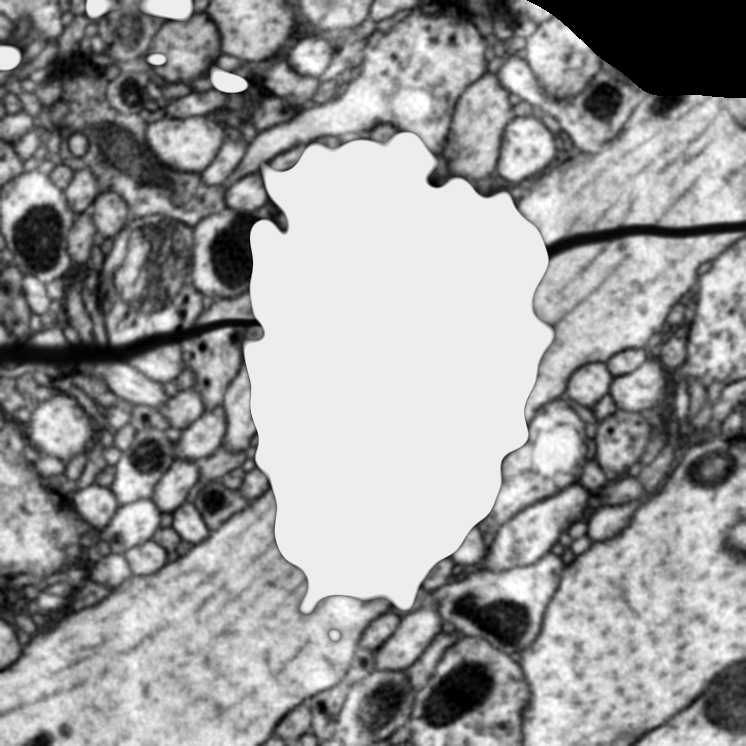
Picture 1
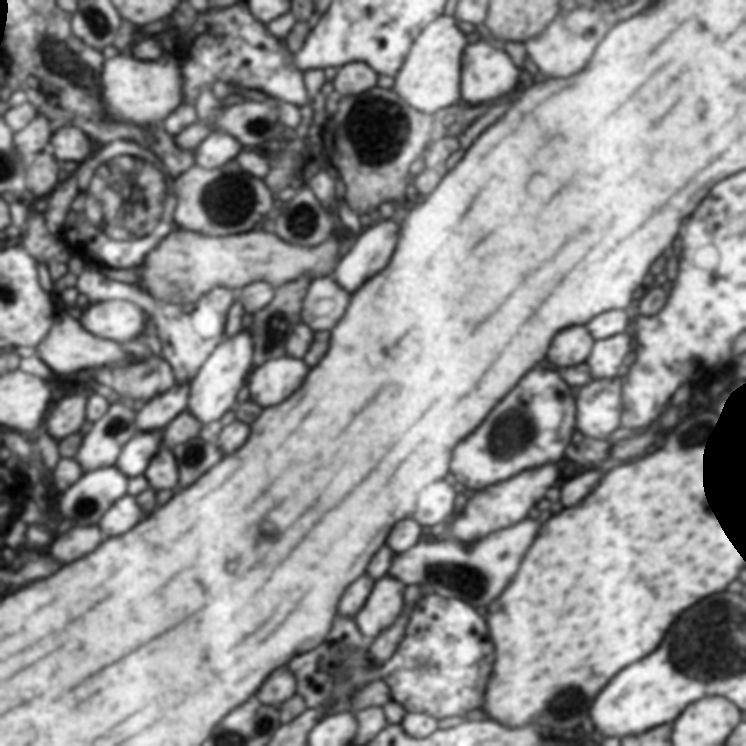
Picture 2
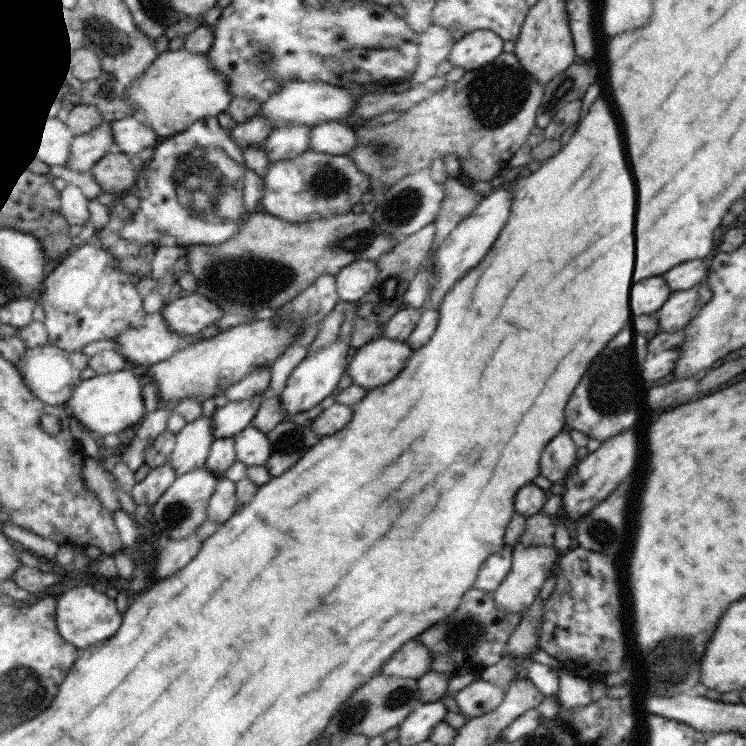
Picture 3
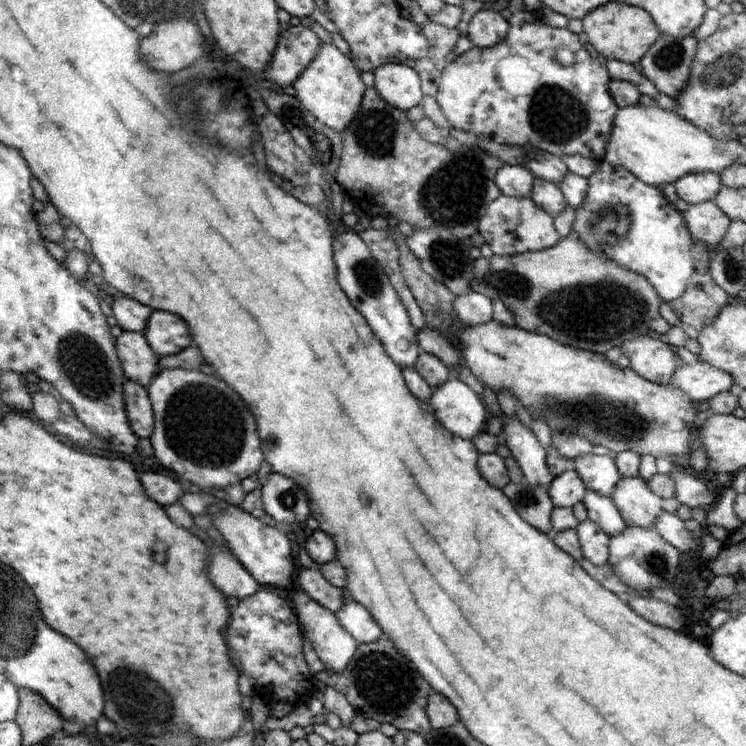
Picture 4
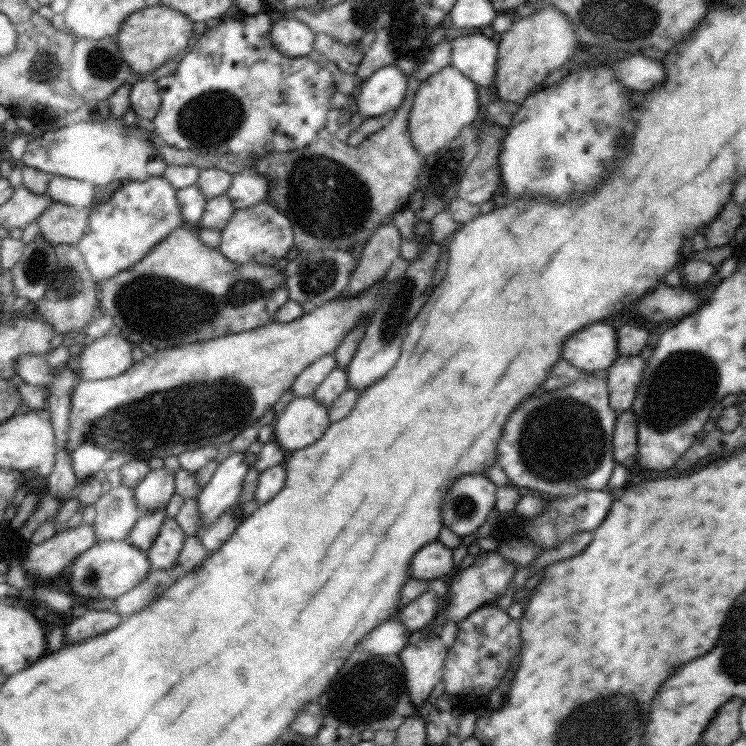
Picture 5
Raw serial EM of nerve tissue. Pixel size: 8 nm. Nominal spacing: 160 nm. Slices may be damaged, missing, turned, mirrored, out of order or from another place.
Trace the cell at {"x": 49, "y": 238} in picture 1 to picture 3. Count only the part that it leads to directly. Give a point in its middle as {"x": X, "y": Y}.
{"x": 53, "y": 137}

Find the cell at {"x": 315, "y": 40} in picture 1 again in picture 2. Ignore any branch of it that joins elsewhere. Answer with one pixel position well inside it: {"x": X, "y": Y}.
{"x": 266, "y": 4}

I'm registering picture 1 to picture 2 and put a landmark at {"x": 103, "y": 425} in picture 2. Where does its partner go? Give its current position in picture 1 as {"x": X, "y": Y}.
{"x": 127, "y": 464}

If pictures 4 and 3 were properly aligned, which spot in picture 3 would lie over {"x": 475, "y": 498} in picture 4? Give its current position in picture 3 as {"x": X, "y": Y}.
{"x": 347, "y": 455}

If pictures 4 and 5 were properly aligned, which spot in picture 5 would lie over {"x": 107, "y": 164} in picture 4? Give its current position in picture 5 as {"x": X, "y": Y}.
{"x": 667, "y": 180}

